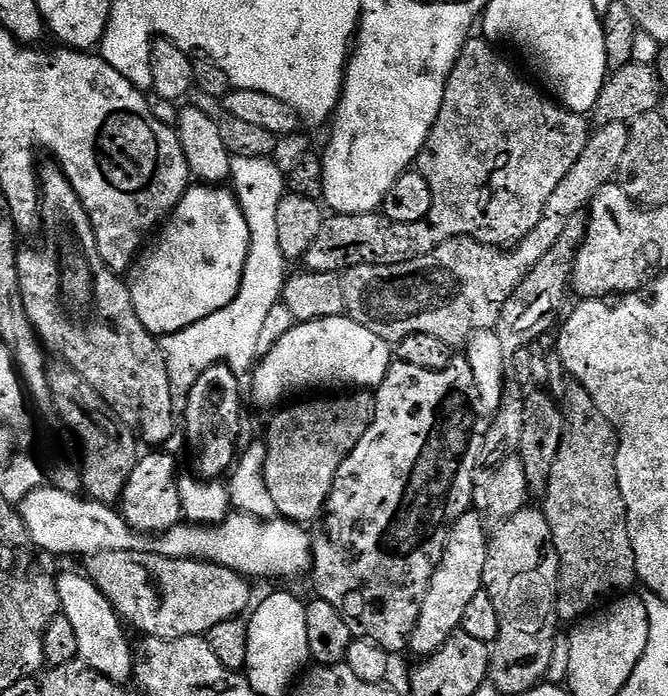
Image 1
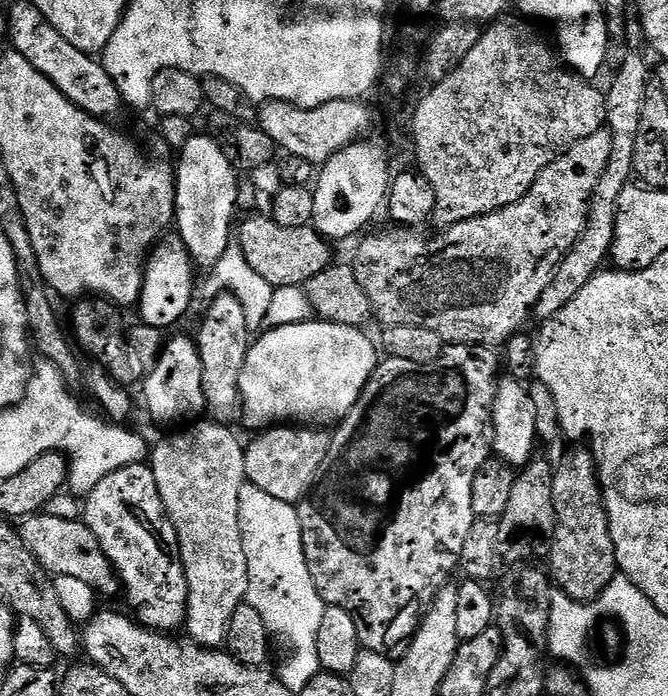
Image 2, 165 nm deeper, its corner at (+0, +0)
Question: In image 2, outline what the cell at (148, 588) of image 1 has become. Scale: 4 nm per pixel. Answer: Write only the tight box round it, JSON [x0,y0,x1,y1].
[18,514,114,593]

